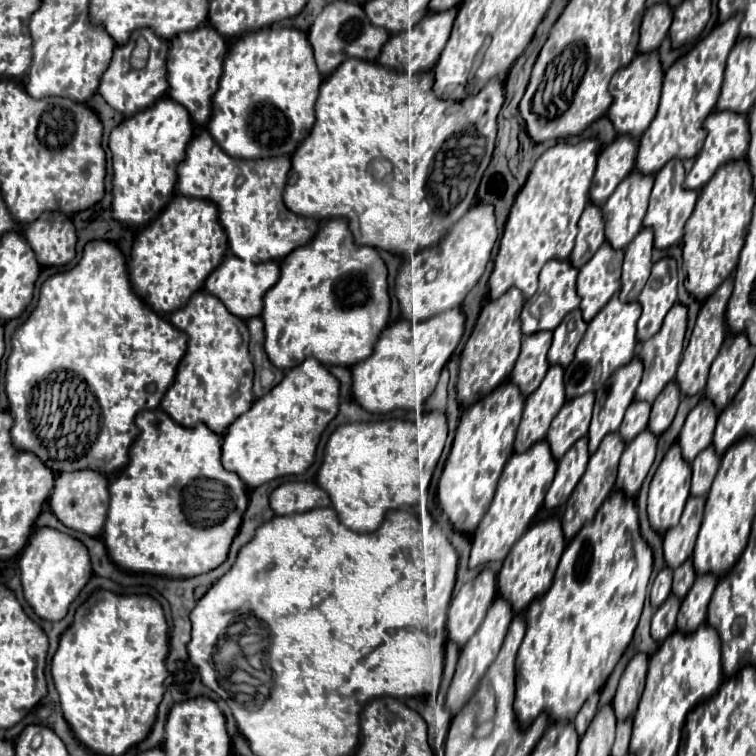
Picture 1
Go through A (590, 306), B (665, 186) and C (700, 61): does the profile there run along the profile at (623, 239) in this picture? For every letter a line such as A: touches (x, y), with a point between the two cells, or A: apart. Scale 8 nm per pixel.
A: touches (612, 246)
B: touches (648, 201)
C: touches (643, 174)

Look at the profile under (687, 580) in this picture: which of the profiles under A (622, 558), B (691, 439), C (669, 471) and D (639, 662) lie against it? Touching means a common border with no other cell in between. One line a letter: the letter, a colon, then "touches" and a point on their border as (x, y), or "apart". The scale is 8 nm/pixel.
A: apart
B: apart
C: apart
D: apart

